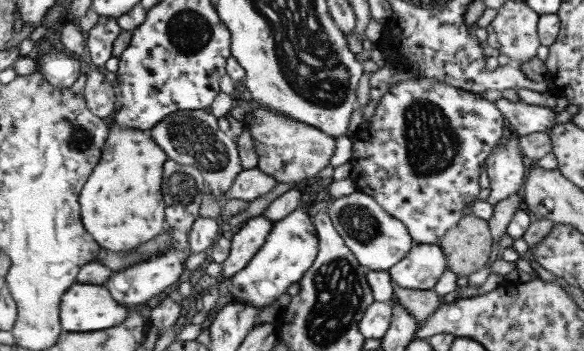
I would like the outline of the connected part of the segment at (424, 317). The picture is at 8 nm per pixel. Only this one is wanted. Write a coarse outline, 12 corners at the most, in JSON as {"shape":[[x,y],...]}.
{"shape":[[395,284],[395,296],[422,327],[442,306],[432,290]]}

